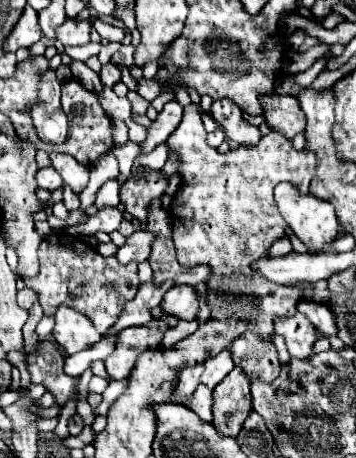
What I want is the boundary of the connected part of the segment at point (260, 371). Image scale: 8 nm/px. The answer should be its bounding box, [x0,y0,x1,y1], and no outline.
[231,336,281,382]

